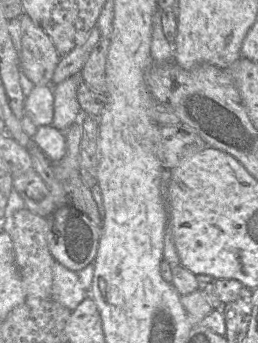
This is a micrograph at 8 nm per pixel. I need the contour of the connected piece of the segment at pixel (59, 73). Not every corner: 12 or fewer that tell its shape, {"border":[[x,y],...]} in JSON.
{"border":[[95,26],[83,44],[60,57],[52,85],[79,75],[100,38]]}

